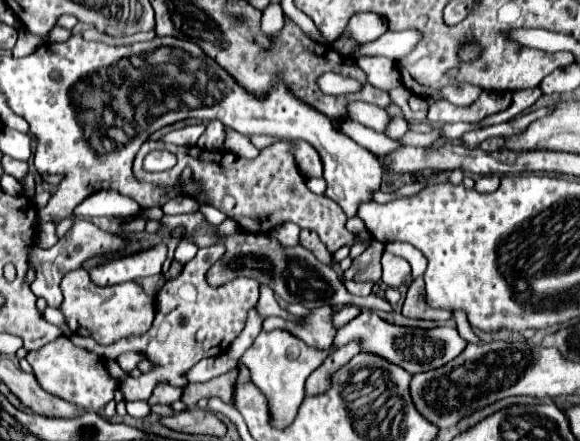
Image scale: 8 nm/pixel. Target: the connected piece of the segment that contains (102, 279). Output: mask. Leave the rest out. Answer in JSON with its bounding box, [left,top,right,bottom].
[90,244,166,286]

